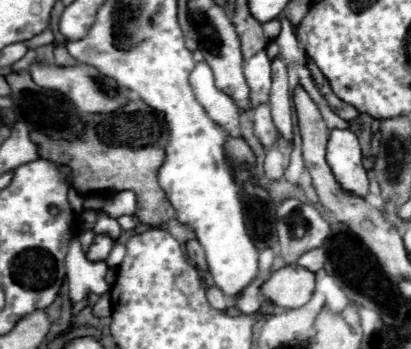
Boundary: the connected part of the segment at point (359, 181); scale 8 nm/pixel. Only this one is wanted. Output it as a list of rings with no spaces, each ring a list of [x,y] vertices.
[[[332,130],[326,160],[346,192],[356,196],[368,194],[368,174],[362,164],[362,148],[352,130]]]

